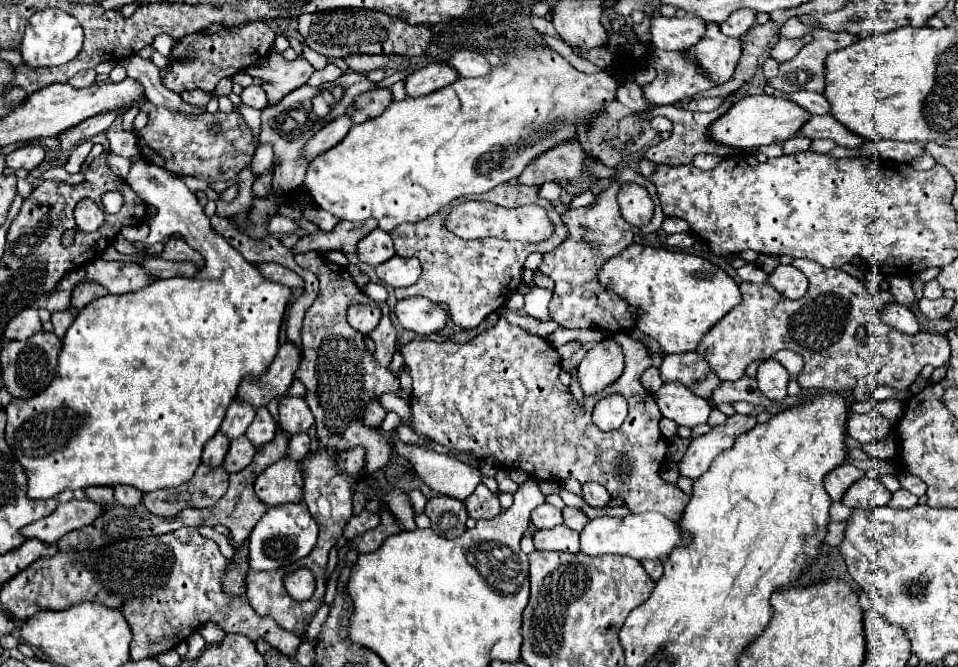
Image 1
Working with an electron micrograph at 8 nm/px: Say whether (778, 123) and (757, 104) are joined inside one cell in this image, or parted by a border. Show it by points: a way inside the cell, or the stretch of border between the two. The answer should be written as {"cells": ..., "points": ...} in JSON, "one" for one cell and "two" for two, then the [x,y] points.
{"cells":"one","points":[[763,120]]}

